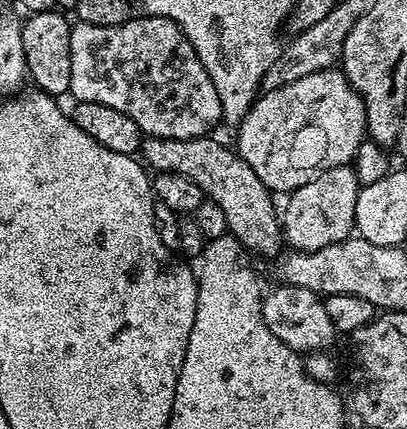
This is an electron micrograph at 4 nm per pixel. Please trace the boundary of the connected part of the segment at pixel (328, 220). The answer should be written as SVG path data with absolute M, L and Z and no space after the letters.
M351 165L321 170L314 180L300 186L287 197L288 202L281 215L285 241L289 241L293 249L306 252L317 251L318 248L351 237L355 229L354 209L359 187L356 171Z

